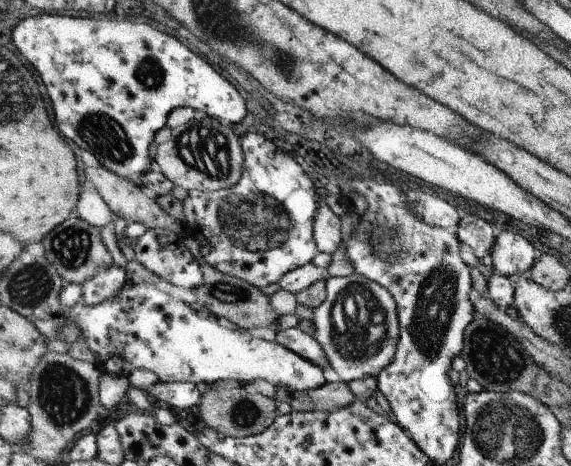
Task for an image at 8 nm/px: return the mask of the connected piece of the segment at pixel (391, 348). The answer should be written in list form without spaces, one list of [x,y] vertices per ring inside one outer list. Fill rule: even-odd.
[[[359,274],[348,277],[329,277],[325,281],[326,300],[314,309],[313,325],[316,327],[313,336],[324,349],[331,369],[339,381],[348,384],[353,380],[376,378],[395,358],[396,345],[399,342],[399,319],[395,299],[390,291],[378,282],[371,281]]]

